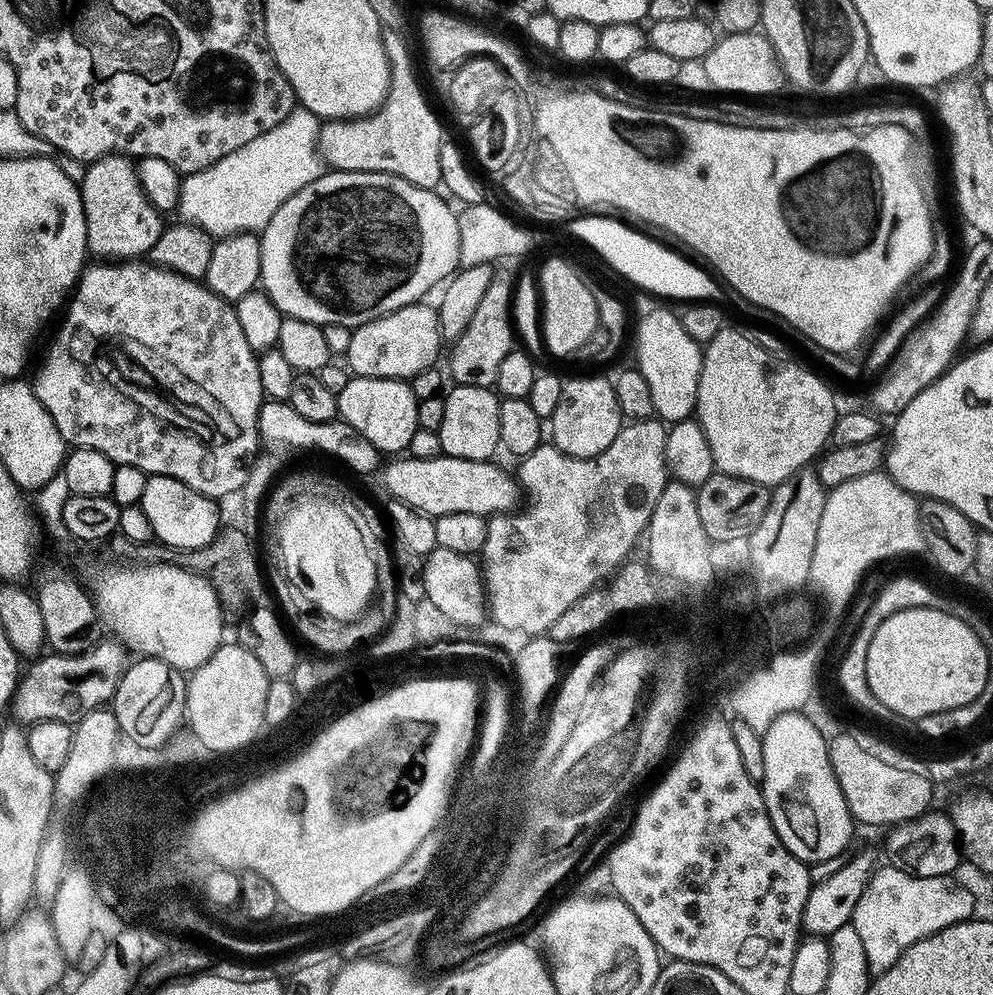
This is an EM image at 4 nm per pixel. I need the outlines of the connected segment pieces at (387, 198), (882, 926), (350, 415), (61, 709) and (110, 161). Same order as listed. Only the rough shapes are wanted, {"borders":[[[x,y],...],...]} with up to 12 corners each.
{"borders":[[[325,171],[260,236],[285,317],[351,330],[461,267],[439,191]],[[875,869],[851,918],[871,975],[973,919],[953,875]],[[352,376],[336,397],[381,454],[407,449],[418,401],[407,380]],[[101,639],[33,659],[10,712],[75,725],[105,707],[130,663]],[[104,156],[79,181],[91,255],[149,255],[162,213],[136,164]]]}

